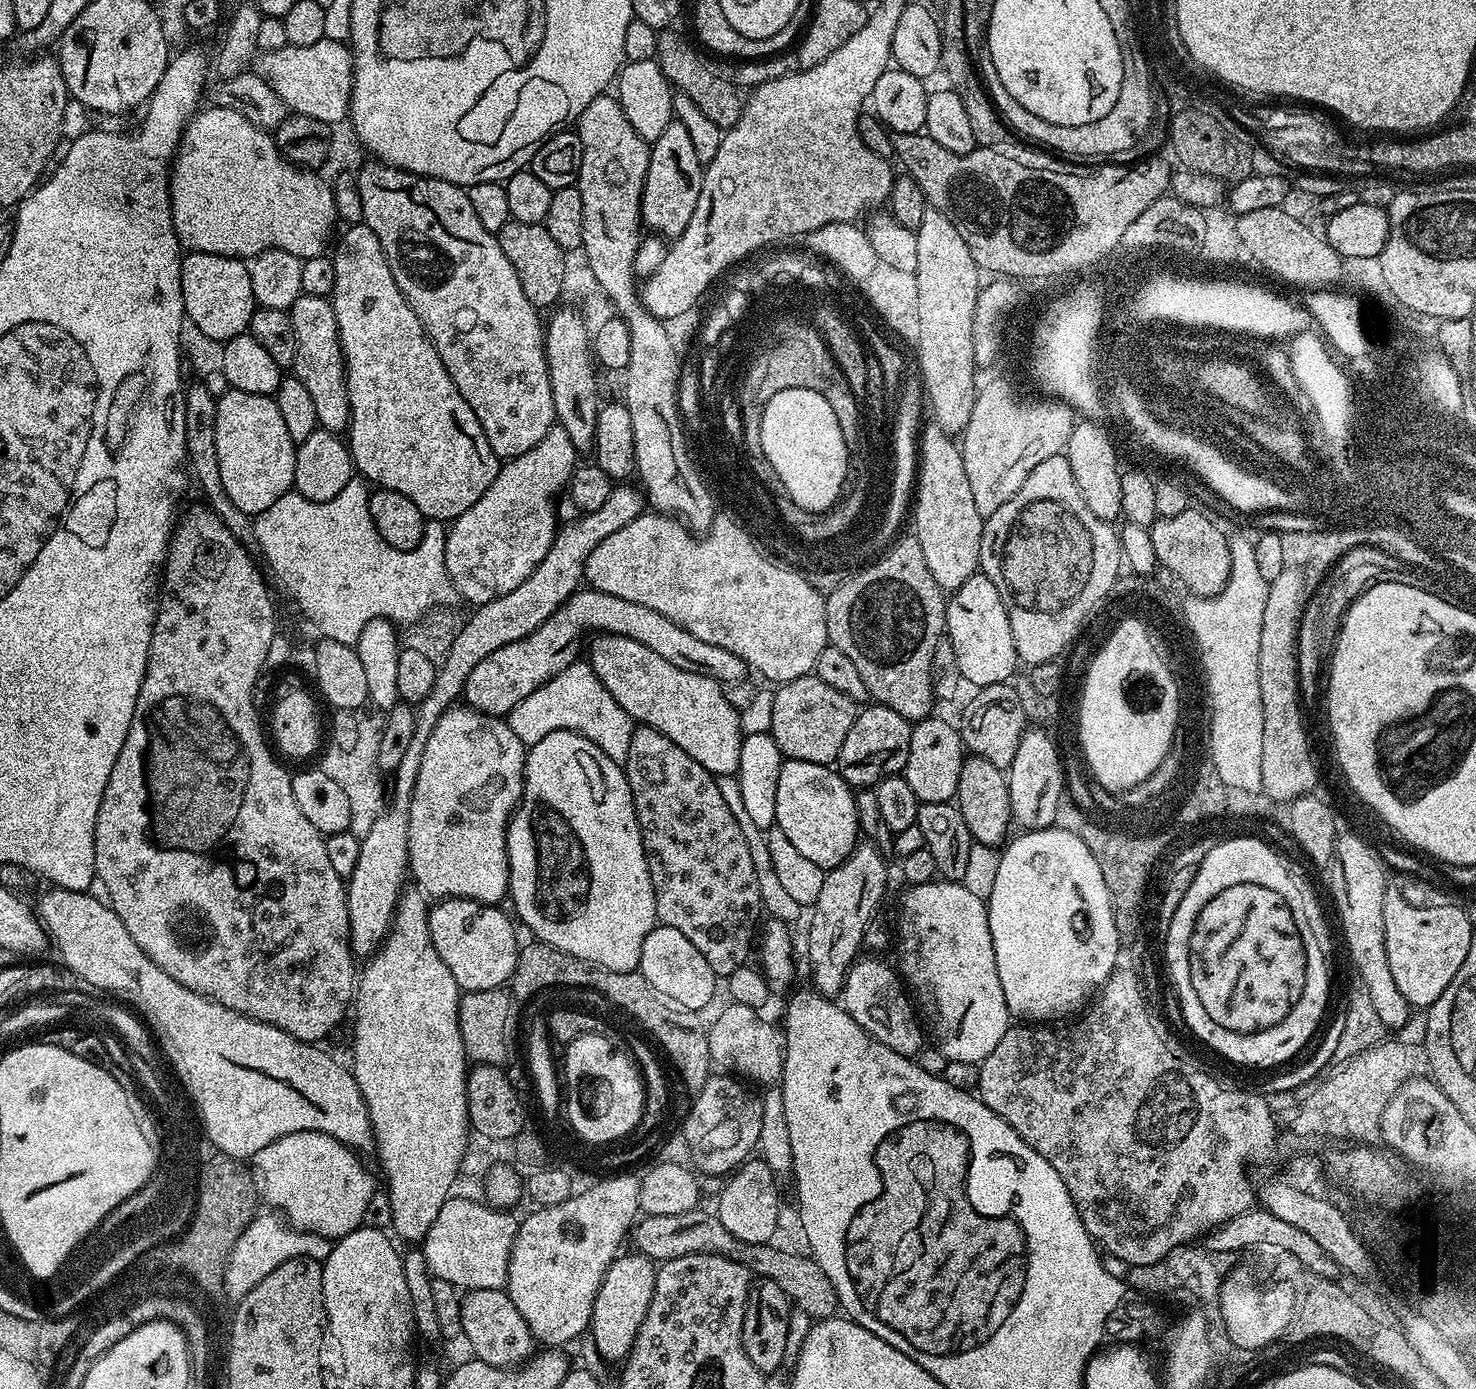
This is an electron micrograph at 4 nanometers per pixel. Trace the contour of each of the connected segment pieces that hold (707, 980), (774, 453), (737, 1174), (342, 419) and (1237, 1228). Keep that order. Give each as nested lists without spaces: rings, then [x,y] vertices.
[[[663,926],[652,928],[650,934],[646,934],[638,971],[646,978],[646,982],[650,982],[650,986],[662,990],[662,994],[674,998],[674,1002],[692,1014],[699,1013],[699,1008],[704,1008],[711,1002],[718,984],[714,970],[710,970],[706,958],[702,958],[693,944],[683,934],[678,934],[678,930]]]
[[[794,388],[774,394],[764,405],[759,444],[778,484],[802,511],[824,514],[835,509],[850,467],[842,429],[822,393]]]
[[[749,1158],[735,1169],[725,1181],[718,1197],[717,1216],[740,1241],[751,1244],[769,1243],[776,1228],[782,1200],[778,1198],[777,1177],[761,1158]]]
[[[301,296],[295,300],[290,309],[290,315],[294,322],[294,347],[298,354],[294,354],[294,362],[291,371],[306,386],[314,402],[314,414],[318,414],[318,425],[337,434],[343,433],[348,427],[348,391],[344,385],[344,354],[340,350],[340,335],[334,318],[331,299],[322,296]]]
[[[1253,1206],[1248,1211],[1238,1214],[1238,1218],[1230,1218],[1222,1226],[1218,1226],[1213,1232],[1207,1233],[1202,1240],[1203,1247],[1208,1252],[1246,1252],[1249,1248],[1258,1246],[1278,1246],[1278,1250],[1286,1250],[1302,1262],[1310,1270],[1314,1270],[1316,1276],[1321,1276],[1327,1280],[1336,1280],[1338,1269],[1336,1263],[1310,1238],[1310,1234],[1305,1234],[1303,1230],[1298,1230],[1298,1226],[1290,1226],[1290,1222],[1282,1222],[1282,1218],[1274,1218],[1274,1214],[1265,1212],[1263,1207]]]

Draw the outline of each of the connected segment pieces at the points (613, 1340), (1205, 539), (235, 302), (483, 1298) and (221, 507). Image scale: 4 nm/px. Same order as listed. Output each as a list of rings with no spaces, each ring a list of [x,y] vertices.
[[[617,1255],[612,1265],[604,1271],[602,1286],[598,1286],[598,1294],[594,1298],[590,1337],[597,1344],[598,1354],[605,1362],[623,1362],[628,1357],[634,1338],[646,1318],[656,1281],[657,1265],[647,1256],[624,1255]]]
[[[1196,506],[1182,510],[1182,514],[1159,517],[1151,526],[1151,536],[1154,544],[1154,554],[1157,555],[1159,565],[1179,572],[1182,582],[1190,592],[1196,596],[1211,596],[1220,591],[1230,574],[1230,540],[1224,532],[1204,512],[1199,512]]]
[[[188,252],[180,261],[182,278],[182,302],[186,320],[193,323],[205,335],[208,342],[223,342],[235,336],[245,335],[250,318],[258,307],[254,298],[254,289],[250,287],[250,274],[247,263],[235,256],[219,256],[205,252]]]
[[[495,1288],[494,1290],[471,1289],[460,1301],[460,1330],[466,1338],[470,1338],[470,1343],[475,1352],[475,1359],[486,1362],[495,1368],[508,1368],[509,1366],[519,1366],[533,1355],[534,1337],[530,1326],[526,1326],[526,1318],[518,1314],[518,1306],[508,1297],[507,1291]]]
[[[192,383],[185,391],[184,405],[186,406],[186,442],[188,452],[188,466],[205,498],[205,505],[222,519],[223,525],[230,530],[230,534],[238,539],[239,544],[245,548],[247,544],[259,544],[253,517],[239,511],[230,496],[226,494],[226,488],[222,485],[222,478],[218,471],[217,434],[216,434],[216,401],[209,390],[202,384]]]

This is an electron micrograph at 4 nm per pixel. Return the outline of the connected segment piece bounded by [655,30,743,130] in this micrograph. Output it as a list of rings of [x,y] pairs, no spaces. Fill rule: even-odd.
[[[676,30],[661,31],[658,35],[658,50],[655,61],[659,64],[664,77],[668,79],[668,83],[677,93],[690,98],[694,102],[694,106],[698,106],[702,114],[718,125],[720,129],[732,128],[741,117],[743,108],[741,93],[736,85],[731,84],[718,74],[713,61],[711,59],[708,61],[709,57],[691,39],[689,40],[683,40],[676,33]]]

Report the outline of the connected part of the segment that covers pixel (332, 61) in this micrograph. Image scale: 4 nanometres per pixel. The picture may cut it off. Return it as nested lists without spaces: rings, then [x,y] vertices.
[[[325,38],[314,46],[289,44],[282,50],[260,52],[254,60],[254,71],[278,98],[287,106],[289,113],[318,118],[329,126],[345,123],[348,105],[352,102],[352,53],[347,43]]]

